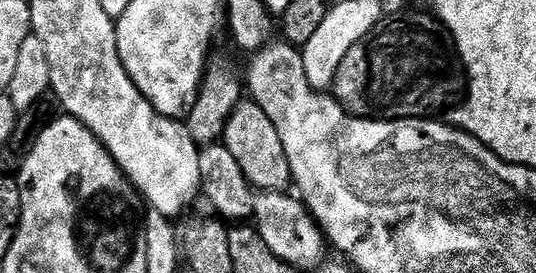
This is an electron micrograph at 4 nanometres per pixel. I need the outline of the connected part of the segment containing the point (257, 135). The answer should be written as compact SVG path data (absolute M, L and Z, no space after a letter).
M242 100L236 104L224 124L222 144L236 160L240 171L253 189L262 192L281 191L285 189L285 185L291 183L289 162L285 156L281 136L259 103Z

